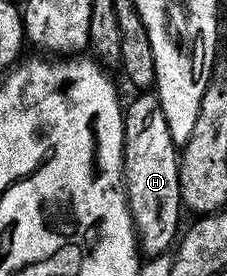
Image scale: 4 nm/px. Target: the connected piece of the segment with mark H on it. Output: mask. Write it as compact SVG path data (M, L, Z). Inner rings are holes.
M152 90L136 94L124 108L124 193L128 195L139 251L145 257L160 256L168 247L169 251L177 243L182 228L180 152L170 134L170 126L166 126L160 99Z

